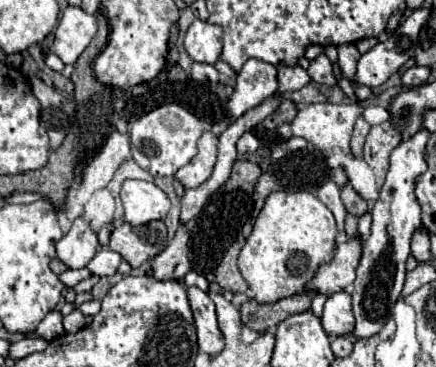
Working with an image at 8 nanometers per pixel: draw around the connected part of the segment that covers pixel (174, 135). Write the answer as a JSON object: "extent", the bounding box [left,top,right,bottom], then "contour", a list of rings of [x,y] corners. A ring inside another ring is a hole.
{"extent":[131,105,207,177],"contour":[[[161,105],[143,117],[139,117],[131,127],[131,151],[137,165],[149,171],[153,177],[171,177],[179,167],[187,165],[197,153],[197,141],[207,123],[197,119],[181,105]]]}

